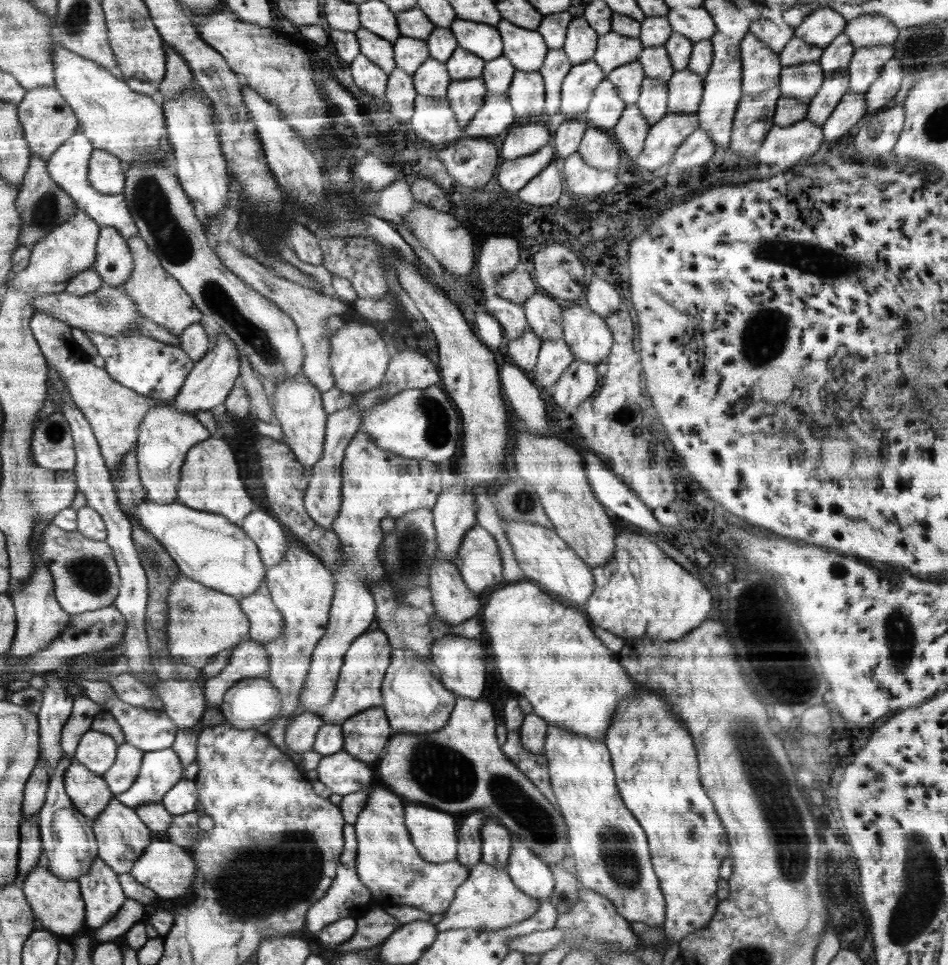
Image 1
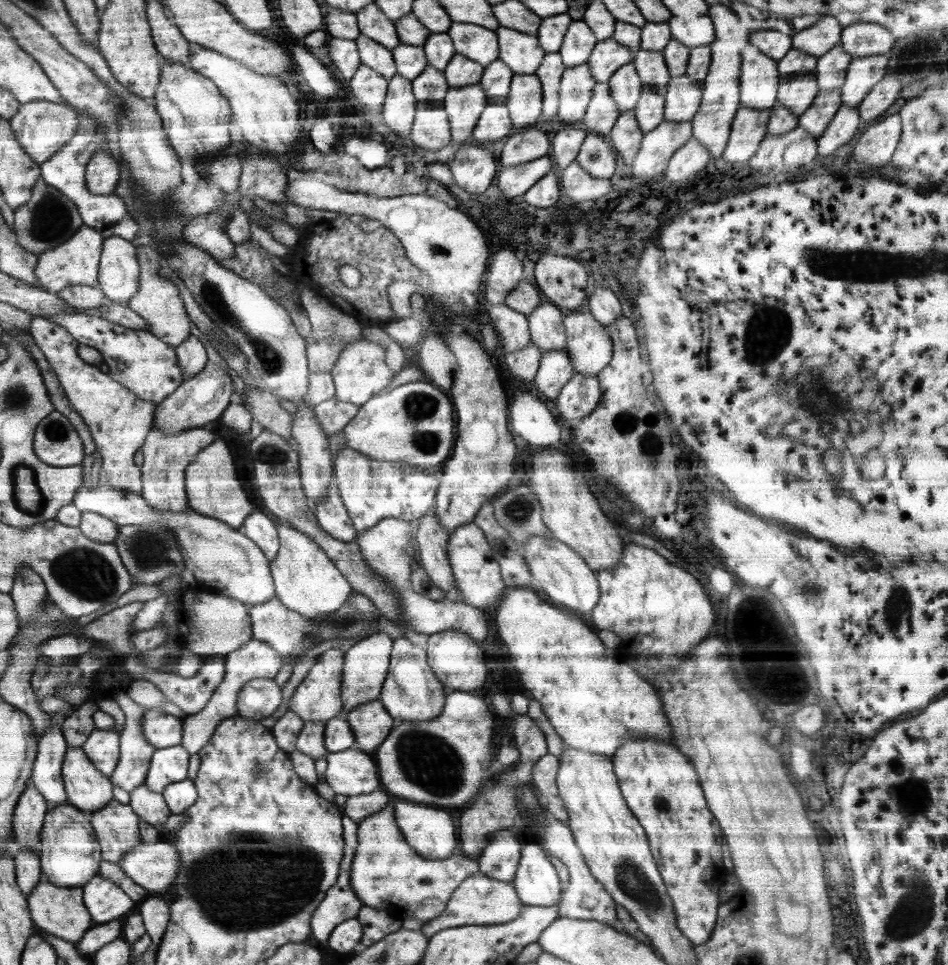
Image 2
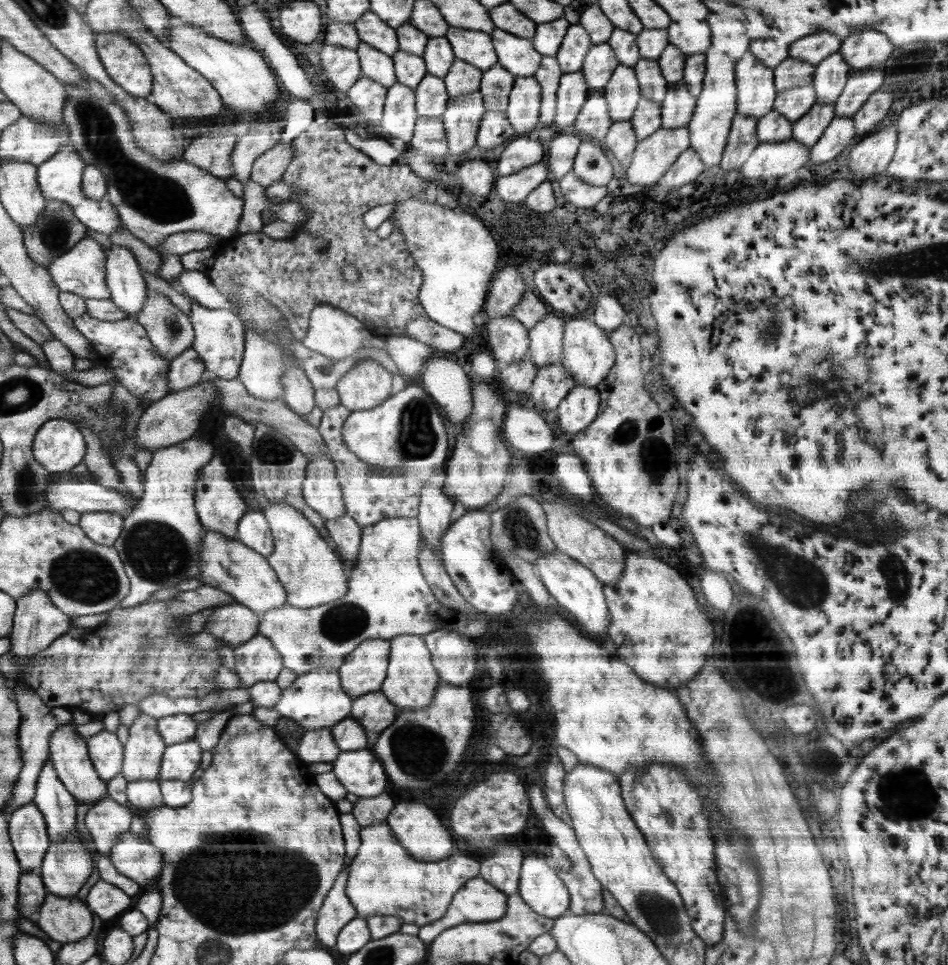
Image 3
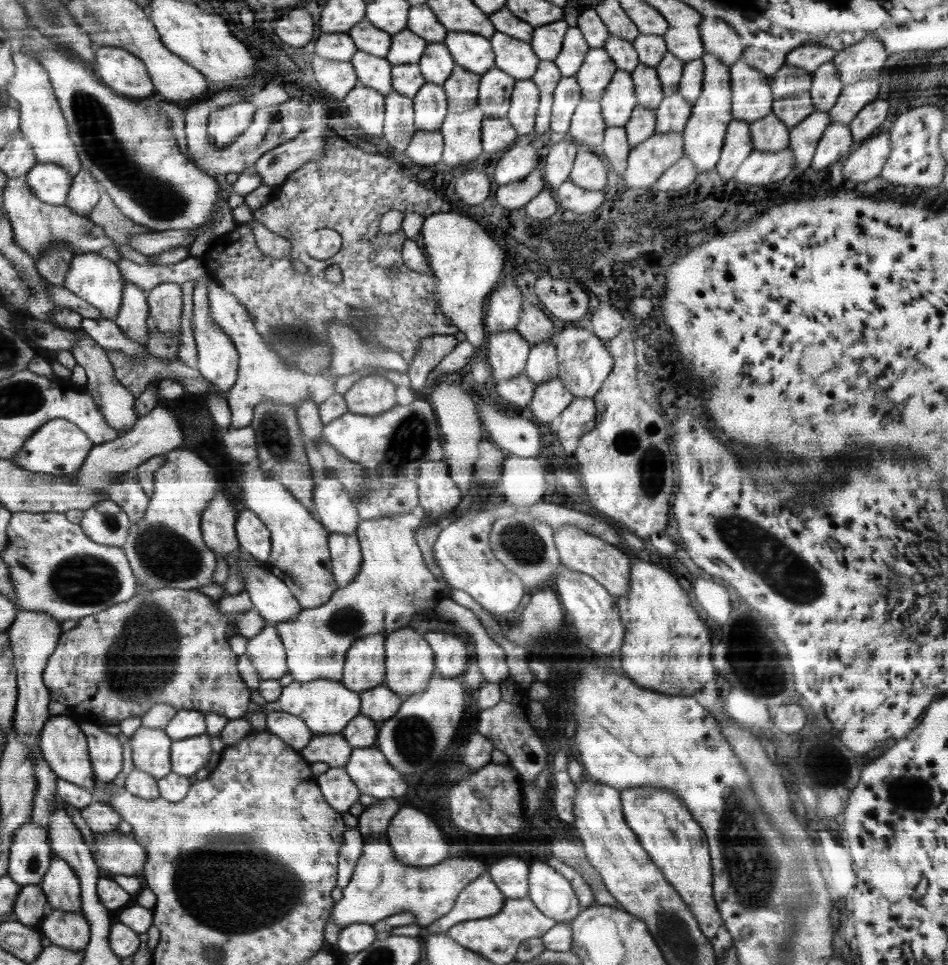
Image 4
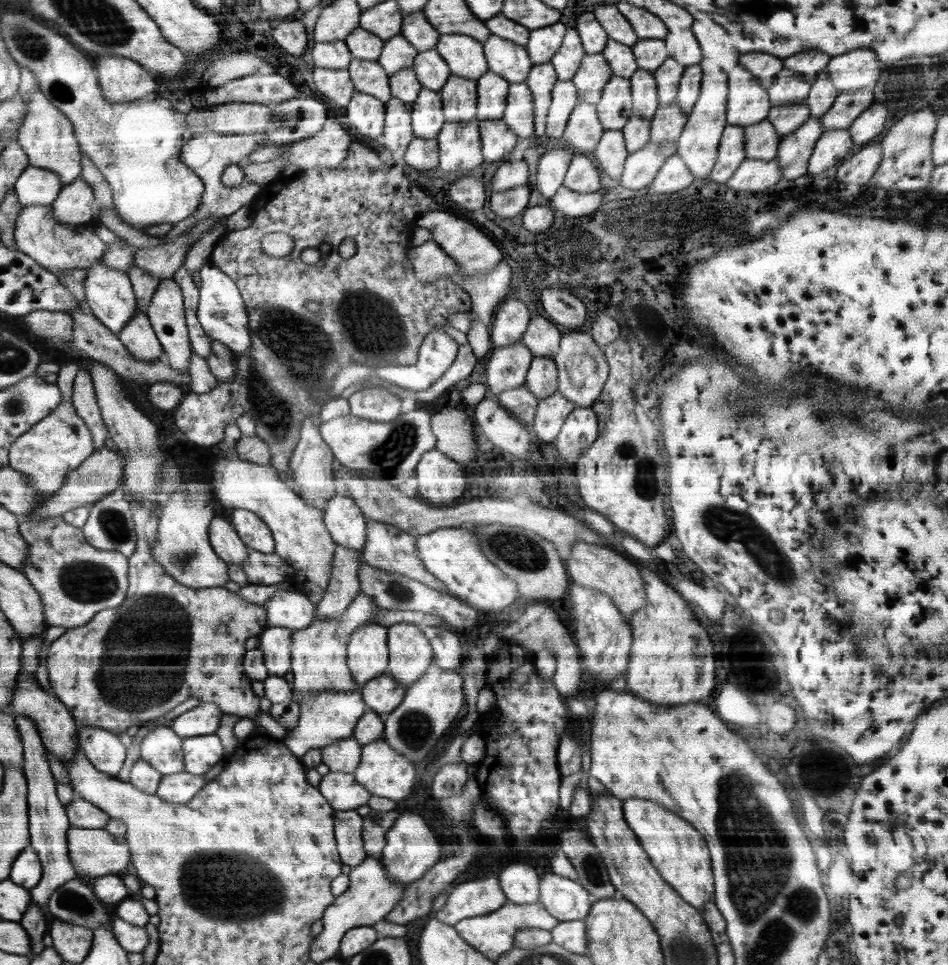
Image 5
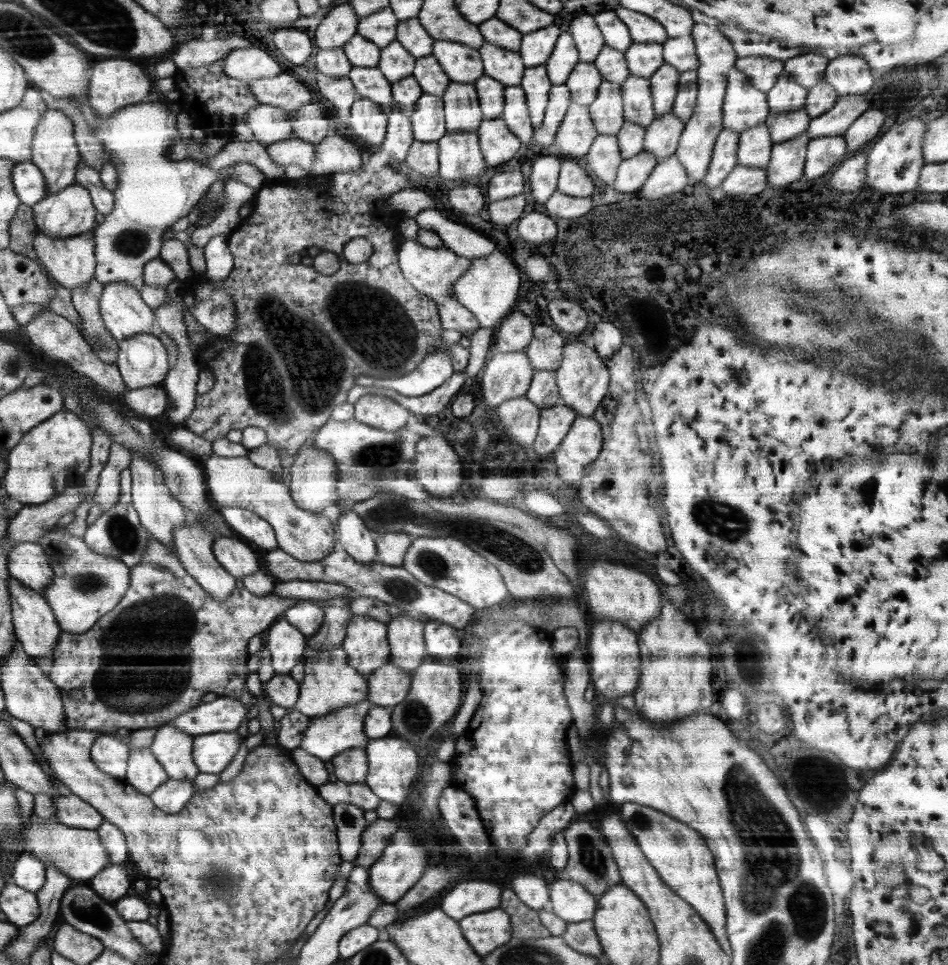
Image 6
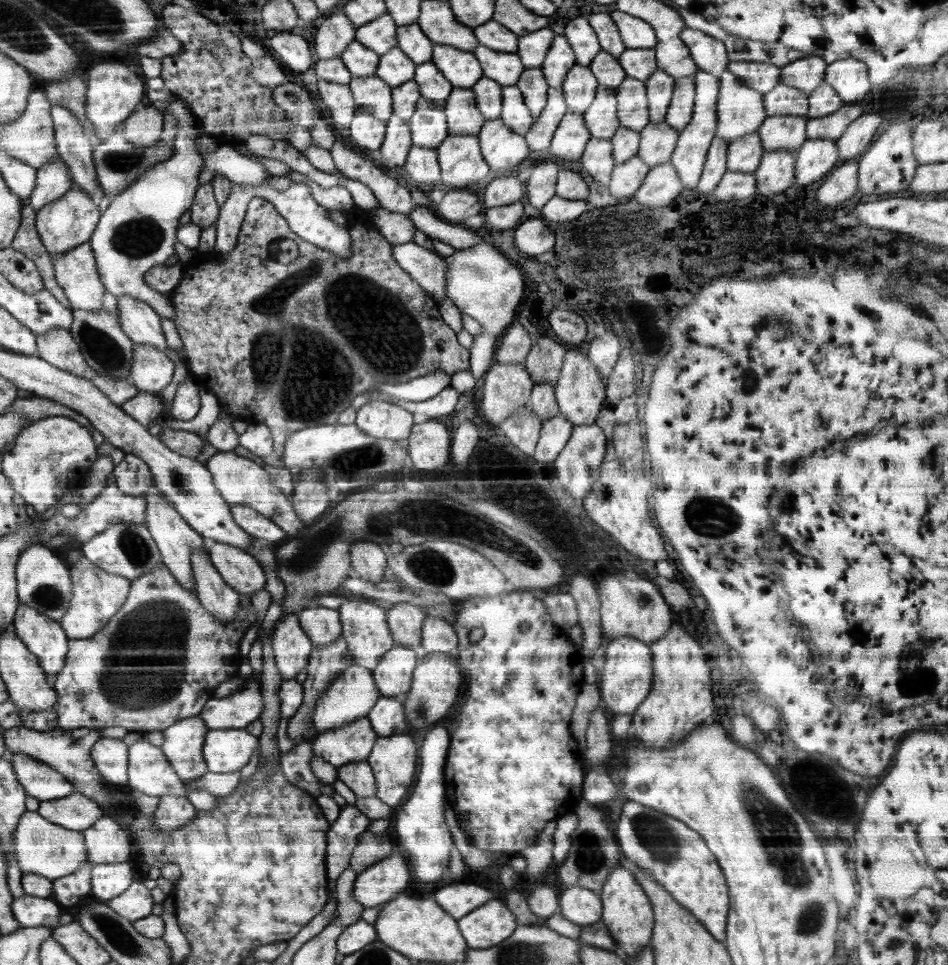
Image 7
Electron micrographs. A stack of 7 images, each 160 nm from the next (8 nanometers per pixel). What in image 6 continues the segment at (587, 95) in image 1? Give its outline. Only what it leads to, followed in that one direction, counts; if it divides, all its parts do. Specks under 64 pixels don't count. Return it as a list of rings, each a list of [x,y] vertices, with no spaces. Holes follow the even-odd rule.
[[[565,84],[553,85],[542,124],[540,128],[533,131],[533,140],[545,147],[553,144],[556,133],[571,103],[568,87]]]

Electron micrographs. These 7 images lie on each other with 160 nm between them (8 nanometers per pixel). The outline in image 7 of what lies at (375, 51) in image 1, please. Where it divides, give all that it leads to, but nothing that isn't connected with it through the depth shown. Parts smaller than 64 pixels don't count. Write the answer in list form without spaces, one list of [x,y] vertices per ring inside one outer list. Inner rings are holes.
[[[375,74],[369,77],[351,76],[349,82],[356,109],[362,108],[386,122],[393,114],[393,88]]]

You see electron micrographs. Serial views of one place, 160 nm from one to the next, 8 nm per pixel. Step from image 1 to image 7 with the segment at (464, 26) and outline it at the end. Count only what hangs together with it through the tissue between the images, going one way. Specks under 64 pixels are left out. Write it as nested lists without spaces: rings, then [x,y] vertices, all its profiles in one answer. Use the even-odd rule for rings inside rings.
[[[435,44],[431,61],[454,88],[471,88],[483,77],[479,60],[473,51]]]

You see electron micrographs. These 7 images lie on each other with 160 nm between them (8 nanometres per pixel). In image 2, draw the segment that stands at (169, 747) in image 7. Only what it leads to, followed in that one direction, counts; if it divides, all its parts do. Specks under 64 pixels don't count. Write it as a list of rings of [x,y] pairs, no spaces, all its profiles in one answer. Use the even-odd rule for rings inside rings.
[[[126,692],[113,698],[124,711],[125,725],[121,733],[121,760],[114,773],[108,777],[113,784],[129,793],[144,784],[157,748],[145,738],[145,706],[134,702]]]

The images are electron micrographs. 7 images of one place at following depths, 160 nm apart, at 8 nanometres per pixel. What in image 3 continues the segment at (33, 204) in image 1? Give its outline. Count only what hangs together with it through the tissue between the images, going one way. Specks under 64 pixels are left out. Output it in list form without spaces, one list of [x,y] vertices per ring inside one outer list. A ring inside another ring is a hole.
[[[45,199],[44,217],[23,231],[24,243],[33,261],[47,268],[87,235],[87,226],[76,218],[69,204]]]

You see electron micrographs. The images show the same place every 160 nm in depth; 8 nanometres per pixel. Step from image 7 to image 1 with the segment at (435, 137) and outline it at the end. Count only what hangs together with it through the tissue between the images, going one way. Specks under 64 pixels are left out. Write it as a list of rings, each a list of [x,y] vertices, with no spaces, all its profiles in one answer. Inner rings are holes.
[[[428,57],[413,74],[413,85],[418,95],[444,97],[451,83],[446,65]]]

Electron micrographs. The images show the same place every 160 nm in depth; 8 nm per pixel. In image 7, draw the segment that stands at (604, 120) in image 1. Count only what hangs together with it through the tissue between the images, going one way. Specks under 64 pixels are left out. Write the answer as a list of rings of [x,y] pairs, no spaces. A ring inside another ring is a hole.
[[[568,111],[554,131],[549,152],[560,159],[573,161],[583,155],[591,139],[583,115]]]

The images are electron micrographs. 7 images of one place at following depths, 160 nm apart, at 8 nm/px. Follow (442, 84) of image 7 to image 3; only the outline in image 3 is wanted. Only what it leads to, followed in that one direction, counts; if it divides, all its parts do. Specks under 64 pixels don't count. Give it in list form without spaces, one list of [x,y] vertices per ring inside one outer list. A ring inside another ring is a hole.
[[[429,37],[421,56],[424,59],[428,74],[444,78],[450,66],[457,59],[450,41],[444,37]]]

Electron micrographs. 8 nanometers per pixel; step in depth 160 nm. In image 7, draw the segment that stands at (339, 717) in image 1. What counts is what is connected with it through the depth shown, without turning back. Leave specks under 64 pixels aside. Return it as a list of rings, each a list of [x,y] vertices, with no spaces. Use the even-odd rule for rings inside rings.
[[[345,596],[344,603],[340,605],[339,614],[341,625],[344,627],[344,640],[348,643],[354,664],[373,670],[380,662],[385,652],[388,652],[394,645],[394,639],[390,633],[387,623],[387,611],[380,605],[370,603],[370,599],[364,596]]]

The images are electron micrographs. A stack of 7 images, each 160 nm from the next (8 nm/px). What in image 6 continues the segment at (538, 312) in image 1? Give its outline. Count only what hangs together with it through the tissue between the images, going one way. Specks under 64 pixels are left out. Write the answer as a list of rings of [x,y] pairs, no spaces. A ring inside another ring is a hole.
[[[536,370],[525,398],[530,400],[540,411],[561,403],[554,372],[552,370]]]

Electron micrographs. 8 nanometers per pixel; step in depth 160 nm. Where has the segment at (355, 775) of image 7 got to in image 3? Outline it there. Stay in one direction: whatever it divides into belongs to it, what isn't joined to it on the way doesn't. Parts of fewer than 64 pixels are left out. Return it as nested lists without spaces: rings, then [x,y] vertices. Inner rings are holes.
[[[329,727],[306,731],[300,737],[298,754],[306,762],[329,762],[337,760],[342,750],[337,746]]]

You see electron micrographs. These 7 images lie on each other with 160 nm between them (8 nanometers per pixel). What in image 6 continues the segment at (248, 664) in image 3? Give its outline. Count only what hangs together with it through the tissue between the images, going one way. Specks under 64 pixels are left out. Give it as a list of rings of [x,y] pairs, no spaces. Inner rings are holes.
[[[284,618],[276,620],[264,638],[276,673],[289,674],[296,664],[303,662],[309,637],[293,623]]]

